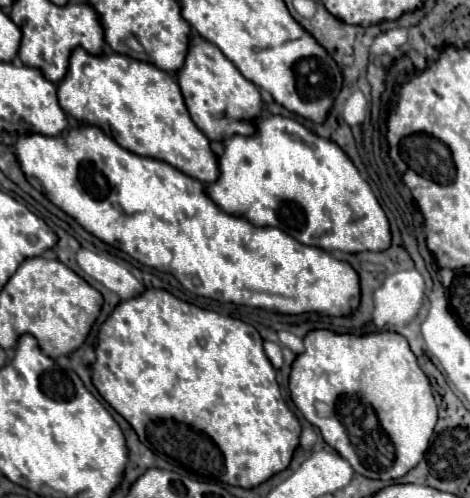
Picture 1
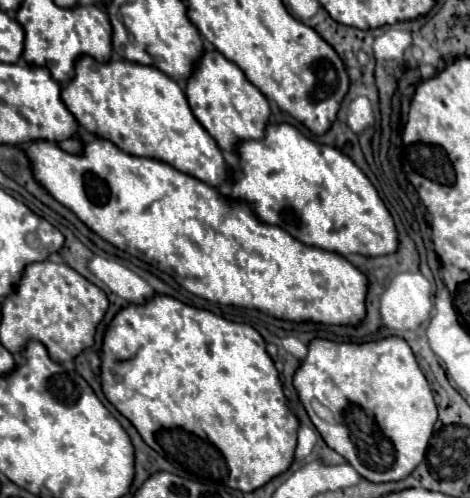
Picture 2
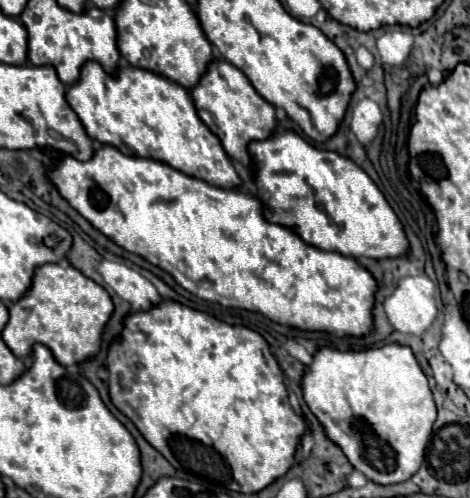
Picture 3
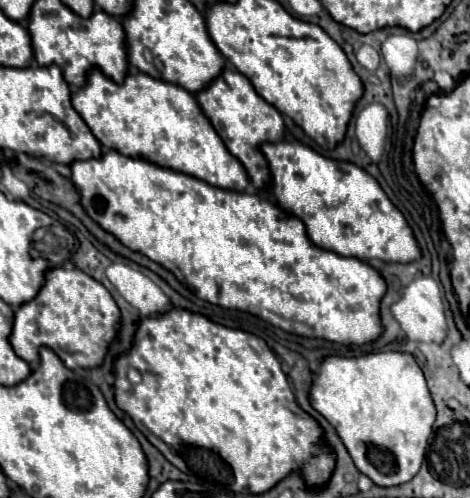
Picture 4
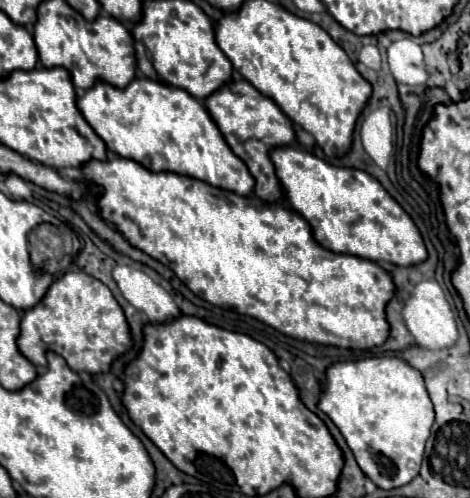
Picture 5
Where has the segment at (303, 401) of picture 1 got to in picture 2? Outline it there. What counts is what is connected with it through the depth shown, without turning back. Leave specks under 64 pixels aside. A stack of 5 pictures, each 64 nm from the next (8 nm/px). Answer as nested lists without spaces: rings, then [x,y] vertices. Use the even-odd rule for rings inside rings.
[[[388,336],[374,342],[354,344],[354,342],[332,342],[314,338],[308,344],[308,356],[300,362],[294,374],[294,388],[298,400],[310,416],[312,424],[322,434],[322,440],[342,454],[356,472],[370,482],[392,482],[404,480],[422,460],[436,424],[436,404],[430,384],[408,346],[400,336]],[[312,402],[320,402],[332,412],[332,420],[320,418]]]

